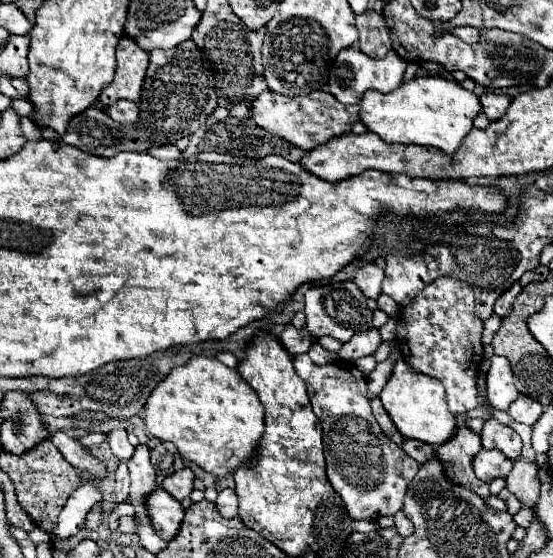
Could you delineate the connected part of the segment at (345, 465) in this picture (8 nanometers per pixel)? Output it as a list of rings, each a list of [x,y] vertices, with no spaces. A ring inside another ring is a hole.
[[[309,354],[293,358],[297,374],[307,382],[309,400],[315,416],[323,426],[323,448],[327,462],[327,478],[341,496],[347,514],[353,520],[373,520],[393,516],[403,508],[407,484],[417,474],[419,464],[409,458],[401,446],[391,442],[379,428],[369,400],[367,380],[353,362],[337,360],[325,366],[311,362]]]

